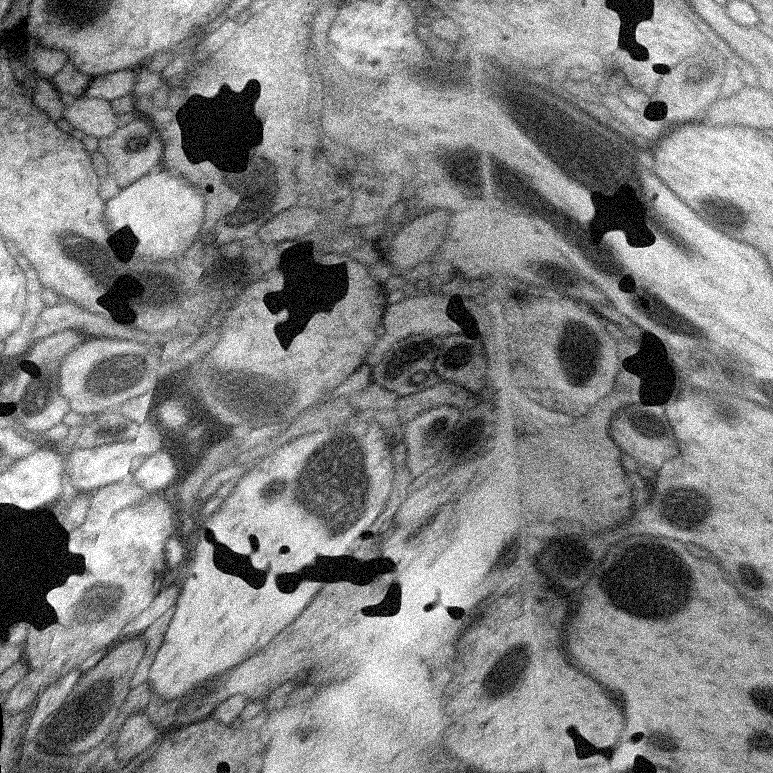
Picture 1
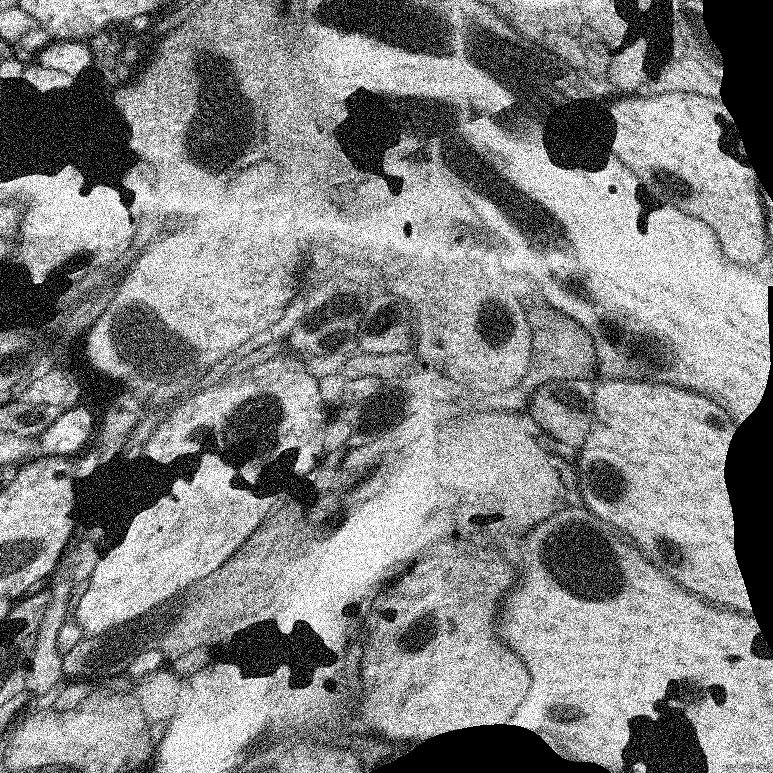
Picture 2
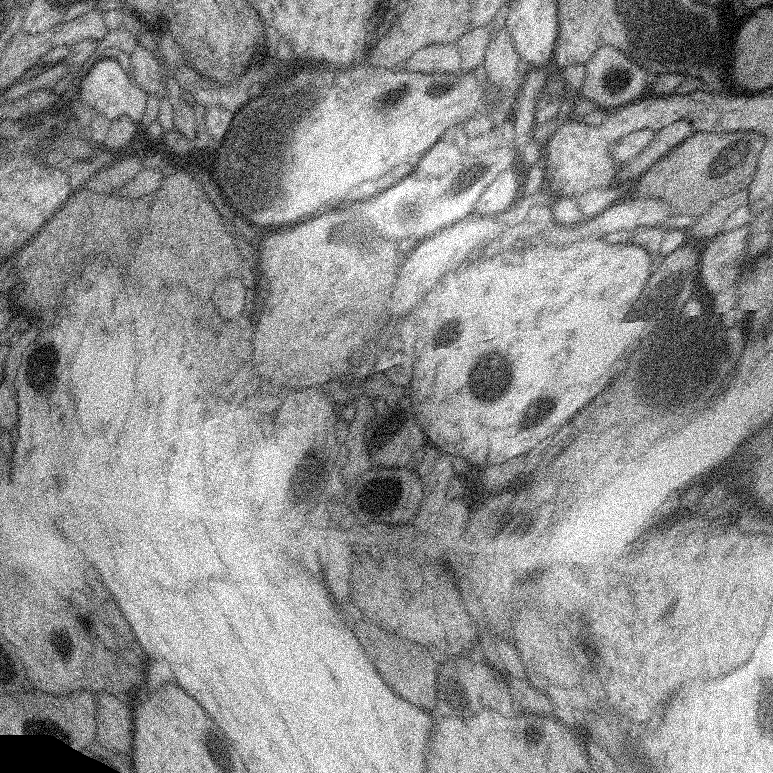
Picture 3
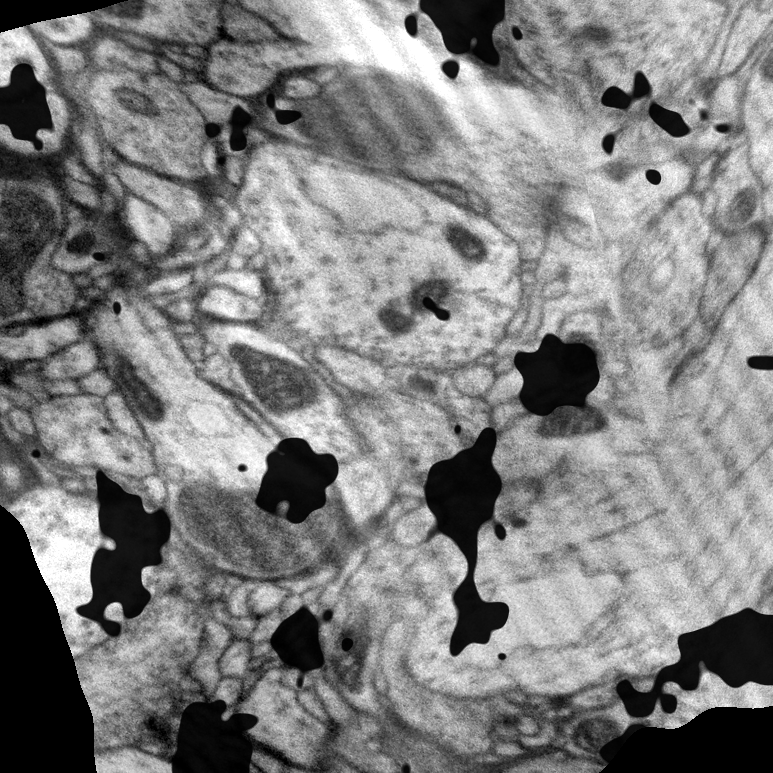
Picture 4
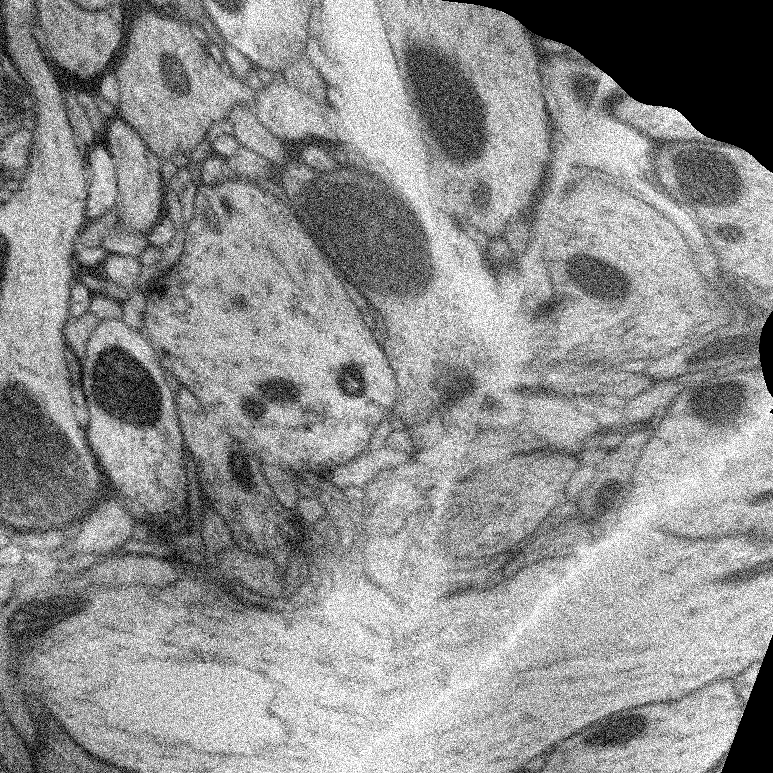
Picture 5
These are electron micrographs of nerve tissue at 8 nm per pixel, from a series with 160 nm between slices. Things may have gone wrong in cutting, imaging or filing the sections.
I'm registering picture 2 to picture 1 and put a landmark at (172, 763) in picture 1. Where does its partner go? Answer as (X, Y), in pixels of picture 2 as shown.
(76, 719)

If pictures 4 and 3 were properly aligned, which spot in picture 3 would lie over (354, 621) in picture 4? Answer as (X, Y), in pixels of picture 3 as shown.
(162, 192)

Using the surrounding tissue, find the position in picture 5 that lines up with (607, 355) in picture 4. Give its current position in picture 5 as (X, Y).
(408, 538)

